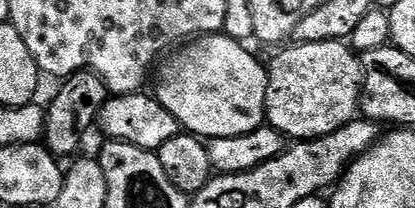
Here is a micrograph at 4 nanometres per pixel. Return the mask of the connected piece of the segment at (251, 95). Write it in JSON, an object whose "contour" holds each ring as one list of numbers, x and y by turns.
{"contour":[[224,34,202,36,186,43,176,53,178,56,162,70,155,98,175,117,178,125,186,133,198,138,218,140,251,134,266,123,265,99,269,74,266,65,264,63,261,65,245,48,248,47,242,41,232,40,230,36]]}

